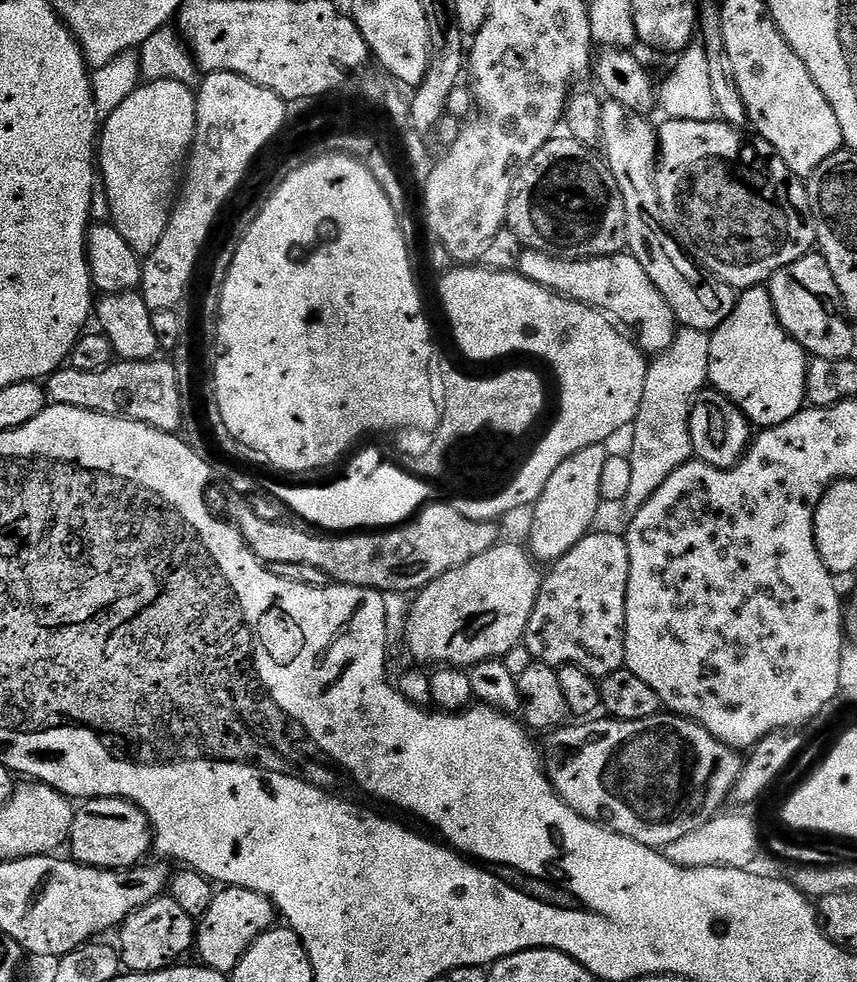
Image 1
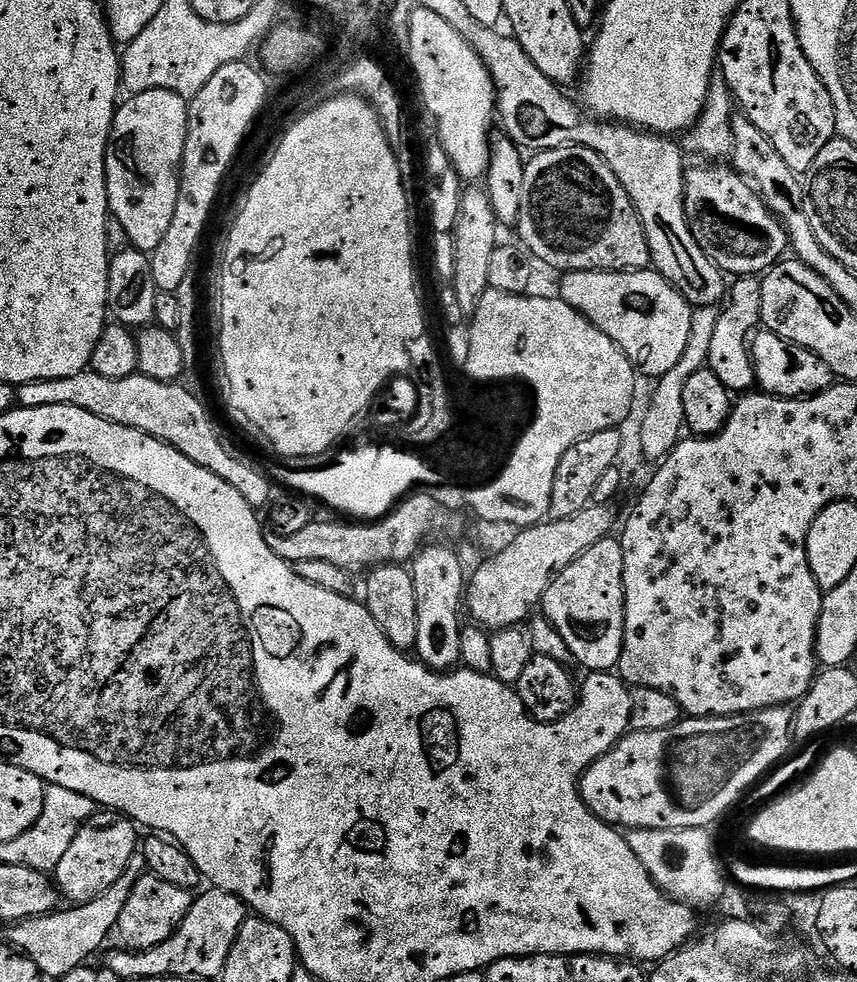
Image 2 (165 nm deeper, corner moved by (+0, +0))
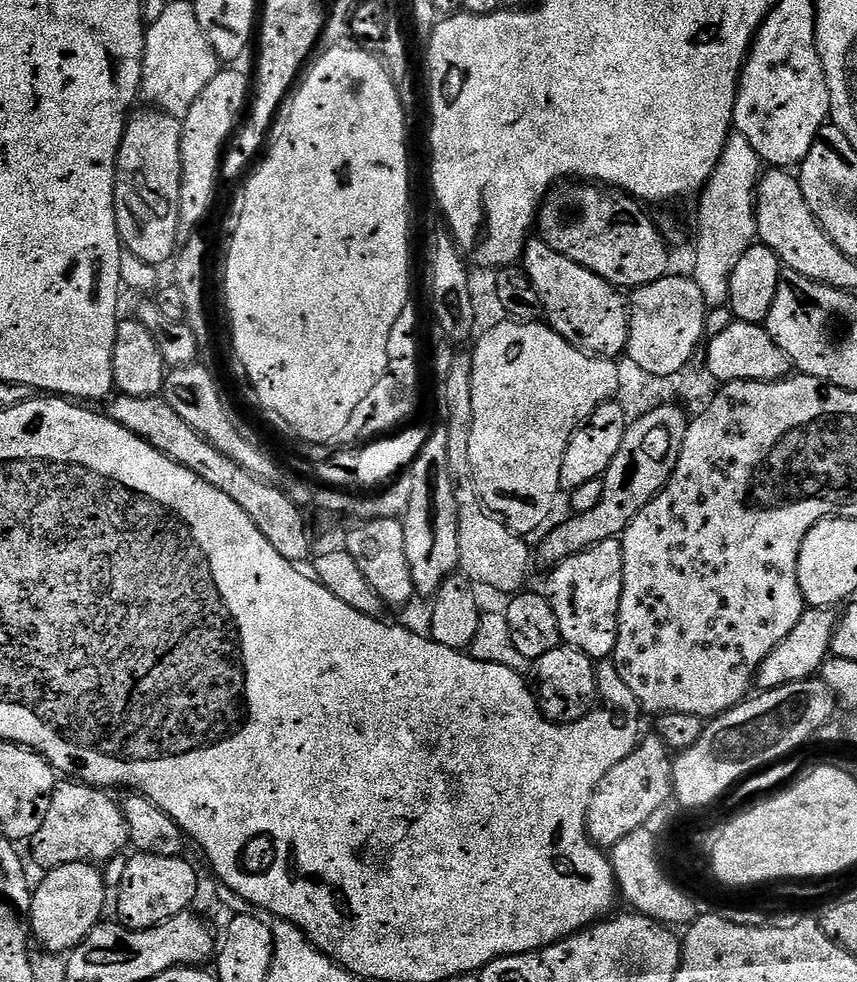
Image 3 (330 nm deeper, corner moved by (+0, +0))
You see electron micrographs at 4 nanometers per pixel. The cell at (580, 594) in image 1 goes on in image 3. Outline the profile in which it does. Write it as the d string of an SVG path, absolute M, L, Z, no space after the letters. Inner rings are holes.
M619 539L598 542L551 569L546 595L558 618L561 641L582 650L594 662L604 662L615 653L618 642L618 610L622 598L622 546Z

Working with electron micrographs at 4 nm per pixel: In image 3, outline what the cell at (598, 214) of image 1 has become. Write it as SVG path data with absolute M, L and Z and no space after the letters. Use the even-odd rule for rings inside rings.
M560 182L544 197L538 213L539 239L544 240L558 254L586 266L598 278L610 282L621 290L635 290L650 282L658 282L669 275L668 244L665 233L661 232L657 221L644 213L645 205L626 192L613 190L595 182Z

